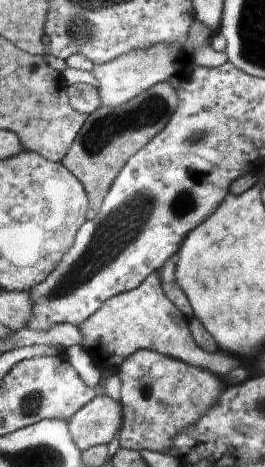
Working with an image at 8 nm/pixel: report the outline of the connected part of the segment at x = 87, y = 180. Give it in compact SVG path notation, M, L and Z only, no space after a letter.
M159 82L143 93L136 95L128 102L120 106L109 107L99 106L93 113L88 115L88 119L81 126L80 133L68 155L62 159L61 163L81 182L88 195L87 221L92 220L99 213L103 198L107 190L111 187L113 180L119 175L122 167L127 160L139 151L145 144L148 144L160 131L169 123L171 116L175 113L178 106L177 90L169 82Z

